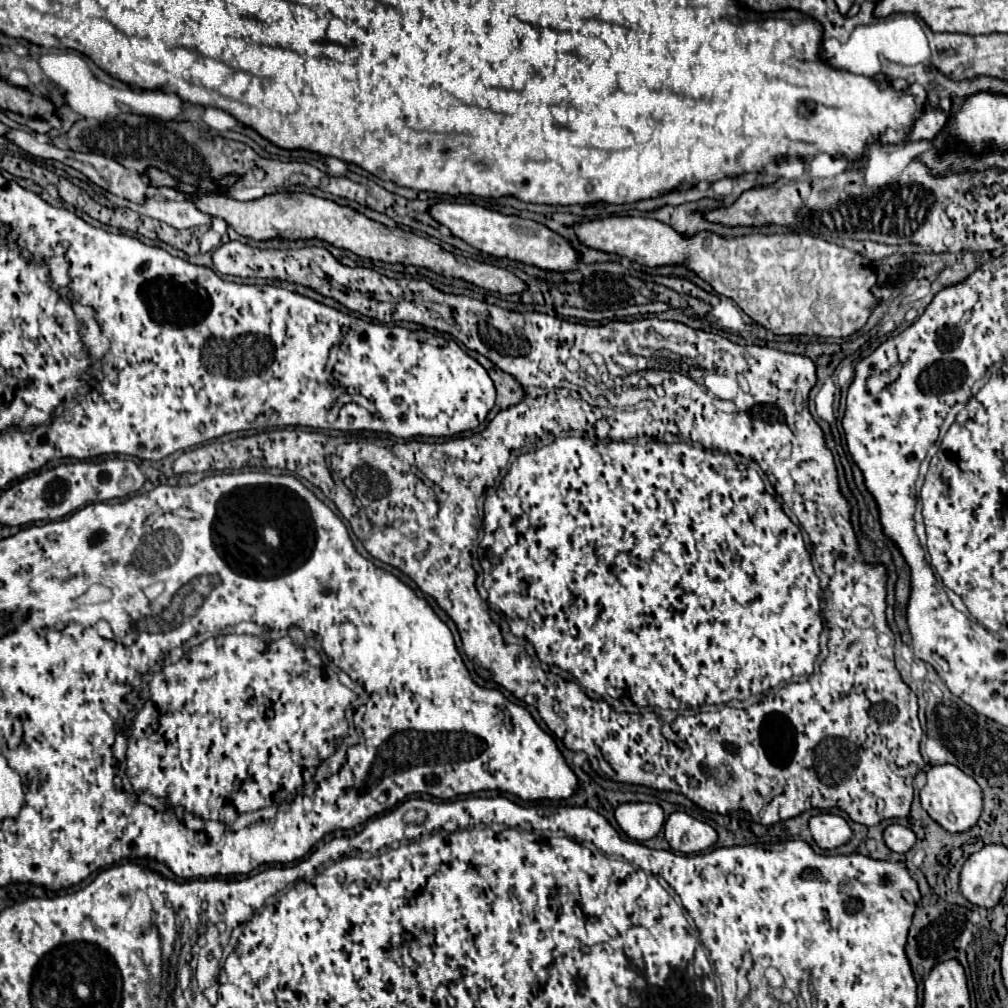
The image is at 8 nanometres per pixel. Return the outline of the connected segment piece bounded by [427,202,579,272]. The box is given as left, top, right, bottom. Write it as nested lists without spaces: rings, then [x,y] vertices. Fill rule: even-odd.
[[[437,202],[429,206],[427,212],[431,214],[435,222],[447,226],[453,236],[461,238],[463,242],[491,256],[511,258],[517,262],[543,268],[543,270],[559,270],[559,272],[575,270],[579,264],[579,254],[573,250],[573,246],[565,238],[551,232],[547,226],[539,222],[525,220],[519,216],[507,216],[507,214],[477,206],[477,204],[457,204],[457,202]]]

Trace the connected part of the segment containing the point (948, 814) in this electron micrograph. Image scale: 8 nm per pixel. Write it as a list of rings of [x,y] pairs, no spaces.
[[[953,764],[933,766],[927,772],[927,784],[921,788],[919,796],[927,814],[949,832],[967,832],[973,824],[977,824],[981,808],[983,808],[979,784]]]

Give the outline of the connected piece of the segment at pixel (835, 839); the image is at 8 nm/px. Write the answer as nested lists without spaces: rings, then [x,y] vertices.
[[[817,814],[809,820],[809,830],[817,842],[819,848],[823,850],[833,850],[849,842],[853,830],[849,822],[837,814]]]

